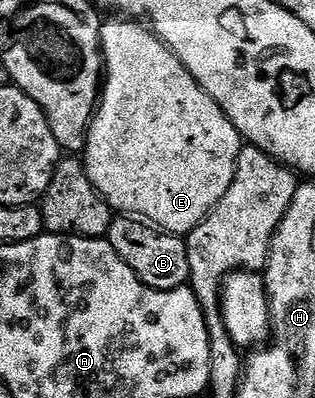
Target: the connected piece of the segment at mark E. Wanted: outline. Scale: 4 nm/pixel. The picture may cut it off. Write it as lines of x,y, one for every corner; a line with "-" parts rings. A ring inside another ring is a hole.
134,18
112,19
116,20
107,19
102,25
104,83
100,89
98,107
94,110
94,120
90,124
86,139
84,153
86,173
92,186
96,186
96,190
104,197
115,213
129,214
148,220
151,224
156,224
164,229
165,232
188,234
212,211
216,202
220,202
220,198
224,198
224,194
228,194
228,186
232,186
232,178
236,174
238,156
242,153
244,141
239,136
236,126
232,126
232,122
224,114
224,110
220,110
217,102
200,87
196,78
192,78
190,71
180,62
180,58
176,58
176,54
153,30

